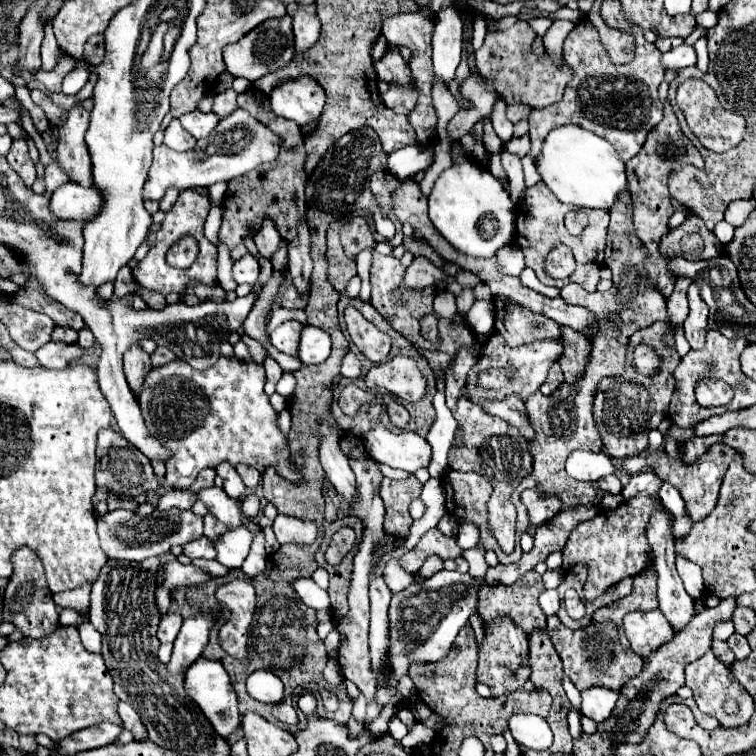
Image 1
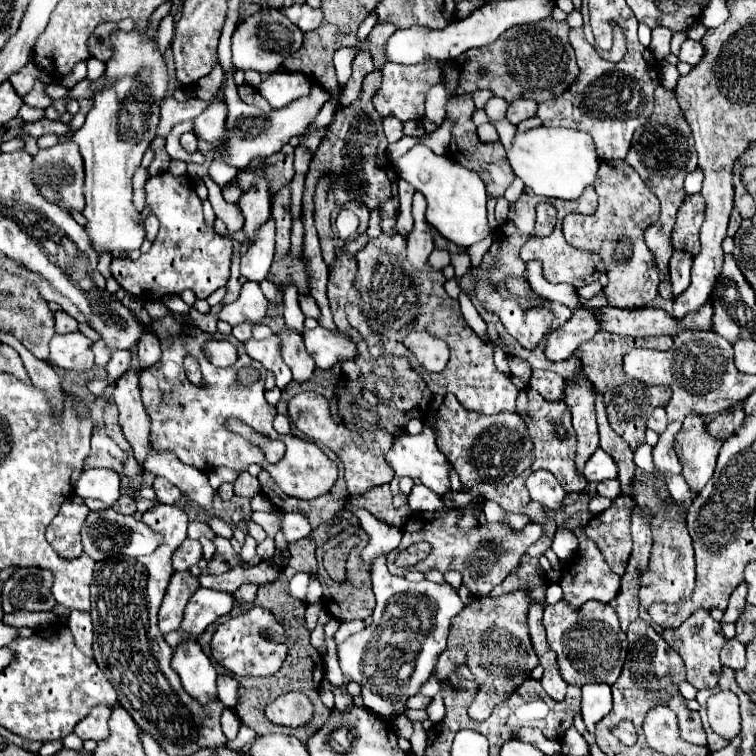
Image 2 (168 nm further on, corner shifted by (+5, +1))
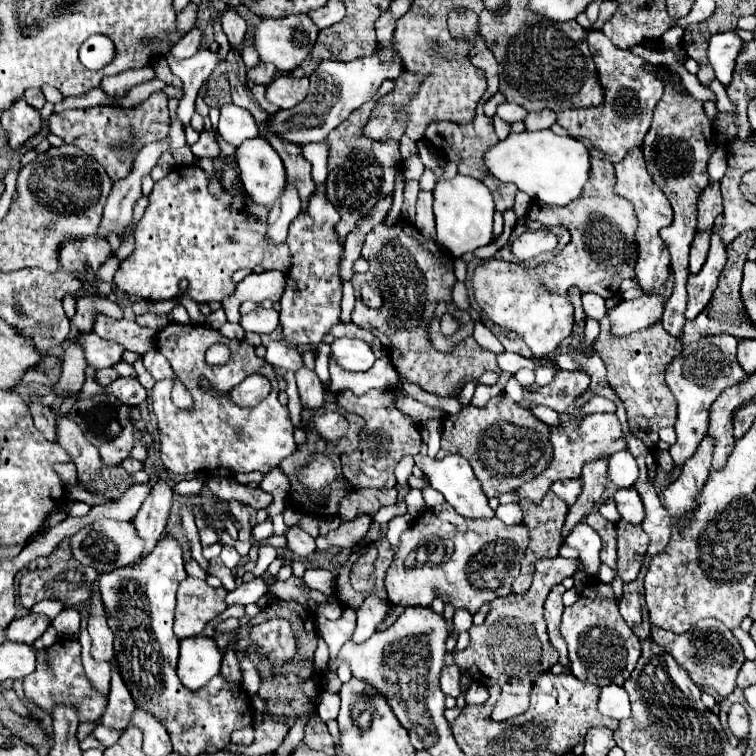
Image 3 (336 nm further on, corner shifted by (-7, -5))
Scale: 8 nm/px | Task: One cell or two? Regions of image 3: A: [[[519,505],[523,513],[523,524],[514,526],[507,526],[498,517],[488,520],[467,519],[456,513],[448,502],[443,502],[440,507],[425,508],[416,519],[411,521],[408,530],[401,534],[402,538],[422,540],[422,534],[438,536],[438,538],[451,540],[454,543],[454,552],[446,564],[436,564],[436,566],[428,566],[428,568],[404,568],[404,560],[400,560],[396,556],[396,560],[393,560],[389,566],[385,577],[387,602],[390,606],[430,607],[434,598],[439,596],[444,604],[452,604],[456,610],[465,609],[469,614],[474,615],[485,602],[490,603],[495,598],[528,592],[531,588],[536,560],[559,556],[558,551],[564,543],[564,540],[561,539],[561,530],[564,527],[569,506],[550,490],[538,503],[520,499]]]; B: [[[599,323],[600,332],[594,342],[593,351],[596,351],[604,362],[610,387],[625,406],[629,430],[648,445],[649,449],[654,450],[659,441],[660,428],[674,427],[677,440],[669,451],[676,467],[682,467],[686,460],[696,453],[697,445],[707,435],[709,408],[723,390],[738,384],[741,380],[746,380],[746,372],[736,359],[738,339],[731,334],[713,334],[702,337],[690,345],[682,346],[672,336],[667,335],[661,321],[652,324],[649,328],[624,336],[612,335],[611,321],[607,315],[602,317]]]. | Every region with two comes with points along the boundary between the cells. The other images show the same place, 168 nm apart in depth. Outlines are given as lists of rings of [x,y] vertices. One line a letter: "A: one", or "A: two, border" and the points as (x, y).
A: two, border (523, 522), (528, 532), (528, 543), (519, 564), (518, 574), (511, 585), (513, 593)
B: two, border (682, 346), (670, 361), (664, 373), (667, 388), (676, 400), (676, 419), (673, 426)

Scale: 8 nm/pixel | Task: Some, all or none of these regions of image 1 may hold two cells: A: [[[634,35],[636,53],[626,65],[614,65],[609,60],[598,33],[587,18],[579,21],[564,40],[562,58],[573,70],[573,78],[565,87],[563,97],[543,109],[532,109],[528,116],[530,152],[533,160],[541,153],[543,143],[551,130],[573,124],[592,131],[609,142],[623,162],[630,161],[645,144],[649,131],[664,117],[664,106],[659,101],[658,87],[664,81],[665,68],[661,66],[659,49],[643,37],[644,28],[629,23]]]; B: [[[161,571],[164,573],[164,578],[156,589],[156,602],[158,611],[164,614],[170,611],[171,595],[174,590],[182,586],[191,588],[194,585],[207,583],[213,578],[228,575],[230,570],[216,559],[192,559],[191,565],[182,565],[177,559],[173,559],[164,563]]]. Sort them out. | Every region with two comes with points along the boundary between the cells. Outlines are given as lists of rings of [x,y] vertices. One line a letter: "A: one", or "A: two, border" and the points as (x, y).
A: one
B: two, border (191, 564), (202, 568), (214, 577)

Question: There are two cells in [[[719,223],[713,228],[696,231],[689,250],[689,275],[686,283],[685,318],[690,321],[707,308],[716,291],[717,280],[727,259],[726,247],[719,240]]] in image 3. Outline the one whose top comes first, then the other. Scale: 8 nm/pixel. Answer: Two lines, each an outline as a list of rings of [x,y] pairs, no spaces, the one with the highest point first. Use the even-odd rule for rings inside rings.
[[[717,221],[713,227],[708,257],[706,257],[700,272],[688,275],[685,311],[687,321],[694,319],[695,316],[700,315],[700,312],[707,308],[708,301],[712,299],[713,293],[716,291],[717,280],[719,280],[727,259],[727,245],[719,240],[719,223],[720,221]]]
[[[713,228],[696,231],[689,250],[689,274],[696,274],[704,265],[711,246]]]

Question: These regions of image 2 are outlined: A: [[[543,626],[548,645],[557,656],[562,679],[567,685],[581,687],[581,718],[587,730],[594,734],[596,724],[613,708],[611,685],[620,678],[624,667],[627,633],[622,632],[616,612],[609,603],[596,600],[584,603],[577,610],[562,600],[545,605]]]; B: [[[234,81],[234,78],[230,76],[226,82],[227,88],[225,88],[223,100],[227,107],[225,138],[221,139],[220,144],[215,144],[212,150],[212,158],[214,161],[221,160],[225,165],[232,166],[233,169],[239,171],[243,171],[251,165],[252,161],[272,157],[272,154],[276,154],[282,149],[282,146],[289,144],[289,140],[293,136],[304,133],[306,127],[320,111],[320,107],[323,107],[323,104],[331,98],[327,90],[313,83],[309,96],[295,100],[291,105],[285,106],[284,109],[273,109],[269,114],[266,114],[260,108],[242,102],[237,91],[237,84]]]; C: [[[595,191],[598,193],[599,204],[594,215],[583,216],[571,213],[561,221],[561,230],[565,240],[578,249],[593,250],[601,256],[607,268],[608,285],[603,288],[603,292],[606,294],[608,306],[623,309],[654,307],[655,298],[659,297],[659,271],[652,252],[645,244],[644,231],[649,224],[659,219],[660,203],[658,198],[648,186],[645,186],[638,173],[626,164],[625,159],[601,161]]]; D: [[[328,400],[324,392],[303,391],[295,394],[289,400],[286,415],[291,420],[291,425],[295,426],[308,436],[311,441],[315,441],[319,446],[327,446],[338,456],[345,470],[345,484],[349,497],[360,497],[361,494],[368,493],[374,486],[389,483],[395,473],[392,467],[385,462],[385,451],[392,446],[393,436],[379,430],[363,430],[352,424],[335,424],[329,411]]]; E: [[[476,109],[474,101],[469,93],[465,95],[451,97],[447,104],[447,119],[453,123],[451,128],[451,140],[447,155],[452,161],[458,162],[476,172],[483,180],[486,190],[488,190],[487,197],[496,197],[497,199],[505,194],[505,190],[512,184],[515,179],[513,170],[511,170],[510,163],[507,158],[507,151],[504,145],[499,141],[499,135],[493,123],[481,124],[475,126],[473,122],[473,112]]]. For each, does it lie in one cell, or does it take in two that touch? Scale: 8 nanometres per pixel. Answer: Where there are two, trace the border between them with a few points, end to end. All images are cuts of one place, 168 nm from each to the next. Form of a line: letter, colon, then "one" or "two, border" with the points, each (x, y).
A: two, border (610, 685), (604, 682), (588, 682), (580, 686)
B: one
C: one
D: one
E: two, border (477, 127), (476, 134), (482, 141), (498, 141)

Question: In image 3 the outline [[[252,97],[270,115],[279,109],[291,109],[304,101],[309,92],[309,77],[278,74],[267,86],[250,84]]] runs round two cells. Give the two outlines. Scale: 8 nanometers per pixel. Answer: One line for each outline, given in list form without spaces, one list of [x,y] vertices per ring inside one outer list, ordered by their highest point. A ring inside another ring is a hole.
[[[291,73],[278,74],[268,83],[265,97],[278,109],[291,109],[304,101],[309,92],[309,77],[294,77]]]
[[[250,84],[252,97],[256,100],[257,104],[260,104],[261,108],[268,112],[270,115],[276,114],[279,111],[275,104],[268,103],[268,99],[265,97],[267,86],[260,84]]]

